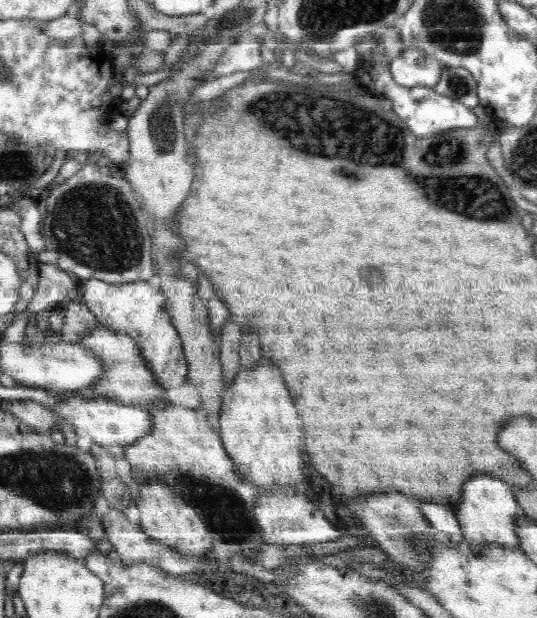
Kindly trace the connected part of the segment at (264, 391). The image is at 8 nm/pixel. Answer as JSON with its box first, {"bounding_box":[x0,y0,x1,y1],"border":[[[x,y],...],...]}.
{"bounding_box":[219,362,305,494],"border":[[[262,362],[260,366],[254,366],[252,369],[241,370],[234,377],[233,383],[227,385],[227,391],[224,392],[223,407],[219,414],[219,435],[226,448],[228,456],[234,460],[235,468],[238,468],[240,478],[246,482],[252,482],[252,485],[260,486],[260,494],[264,488],[272,488],[274,485],[296,485],[305,482],[303,473],[303,460],[300,457],[300,420],[298,412],[292,404],[292,398],[288,394],[288,388],[282,382],[282,374],[274,368],[272,364]]]}

